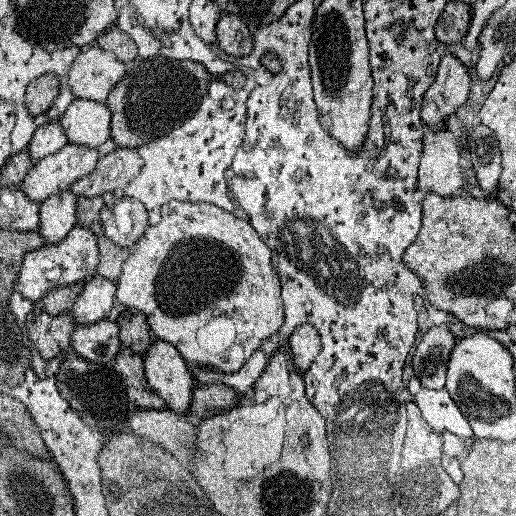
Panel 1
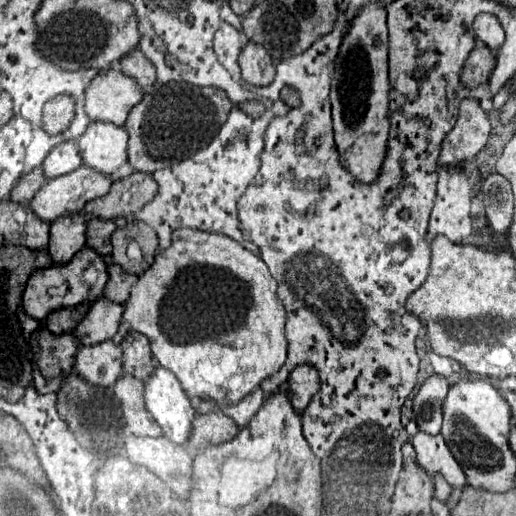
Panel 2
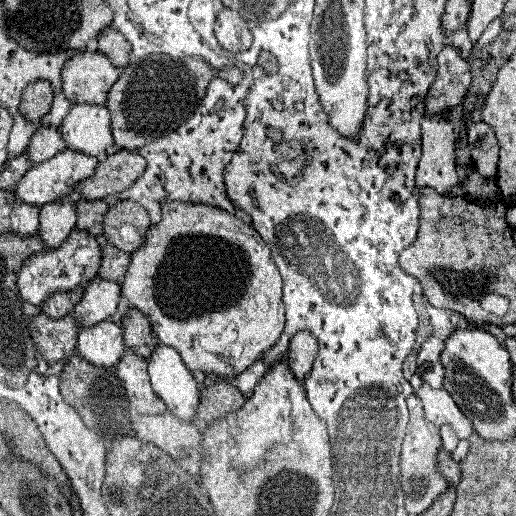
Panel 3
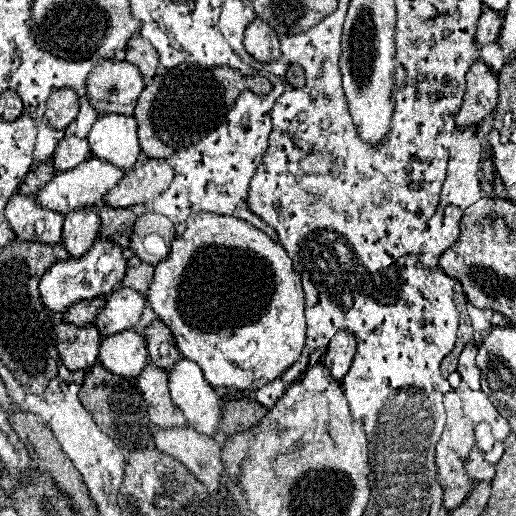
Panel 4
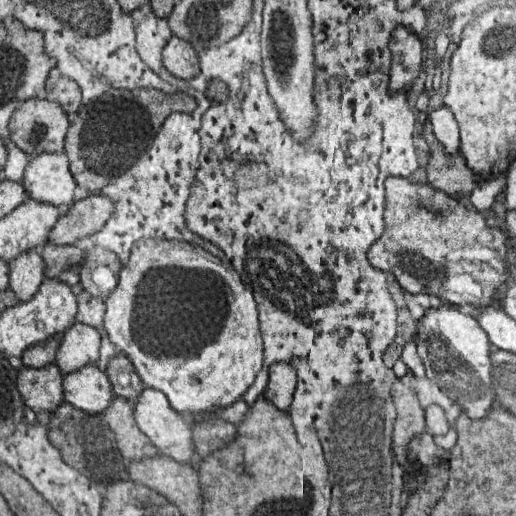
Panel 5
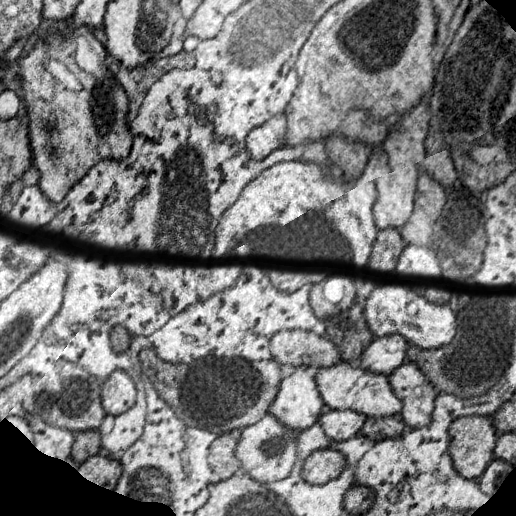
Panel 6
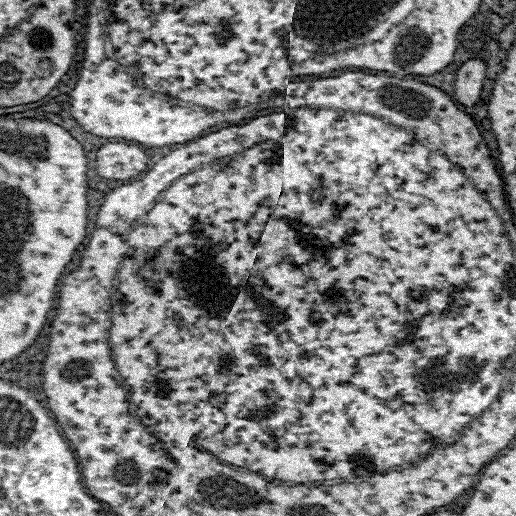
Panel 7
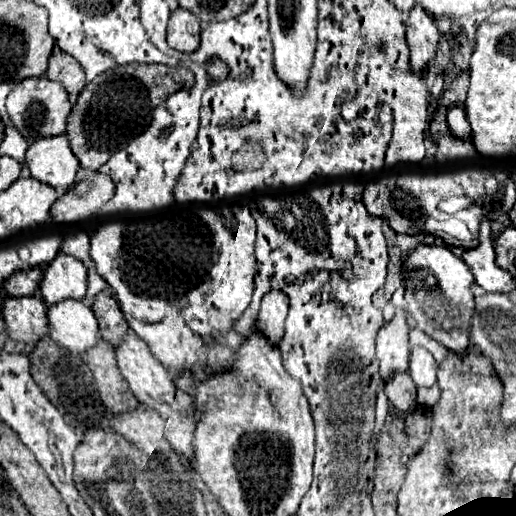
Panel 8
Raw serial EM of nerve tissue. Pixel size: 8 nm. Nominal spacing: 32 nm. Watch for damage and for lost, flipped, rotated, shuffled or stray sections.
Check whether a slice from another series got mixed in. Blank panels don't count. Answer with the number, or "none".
7

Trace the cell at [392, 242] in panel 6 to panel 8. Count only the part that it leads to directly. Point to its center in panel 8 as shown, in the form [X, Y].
[113, 327]

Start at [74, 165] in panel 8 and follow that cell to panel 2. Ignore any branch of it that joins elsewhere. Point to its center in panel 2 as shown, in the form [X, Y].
[104, 147]

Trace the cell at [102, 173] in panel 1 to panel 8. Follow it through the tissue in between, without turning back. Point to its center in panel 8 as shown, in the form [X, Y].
[89, 195]

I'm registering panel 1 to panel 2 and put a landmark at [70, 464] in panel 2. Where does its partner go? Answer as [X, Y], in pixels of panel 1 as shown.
[77, 445]

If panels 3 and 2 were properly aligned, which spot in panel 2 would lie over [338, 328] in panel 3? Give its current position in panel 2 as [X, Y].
[339, 367]

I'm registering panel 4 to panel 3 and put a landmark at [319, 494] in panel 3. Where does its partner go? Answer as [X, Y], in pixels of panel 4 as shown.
[354, 491]

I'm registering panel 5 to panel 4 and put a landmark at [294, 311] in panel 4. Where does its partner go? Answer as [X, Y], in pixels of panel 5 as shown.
[249, 324]

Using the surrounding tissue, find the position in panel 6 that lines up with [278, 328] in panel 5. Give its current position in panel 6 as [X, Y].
[223, 185]

